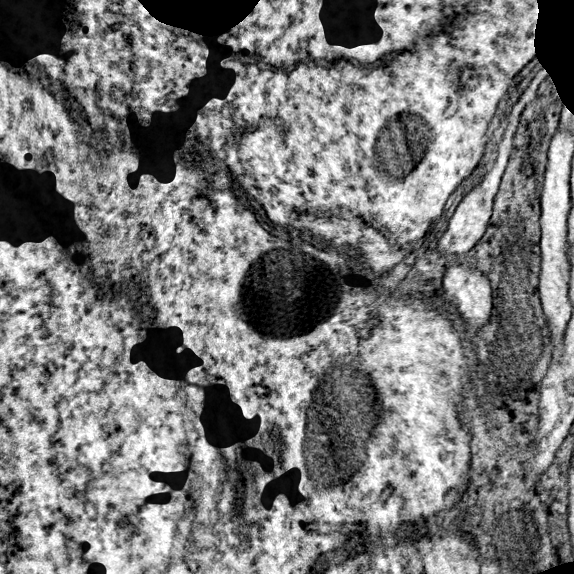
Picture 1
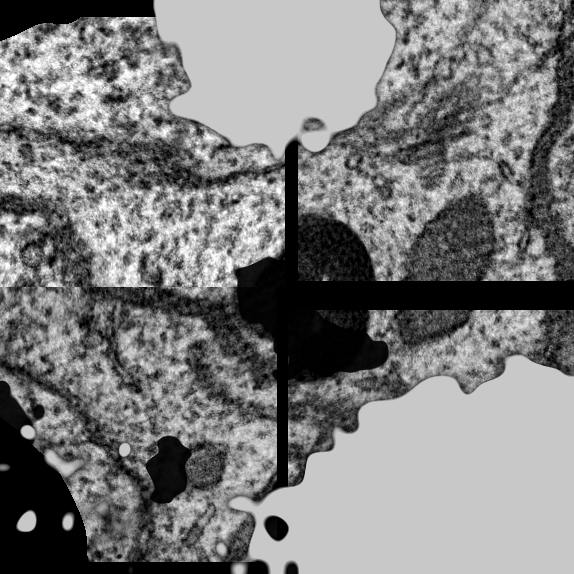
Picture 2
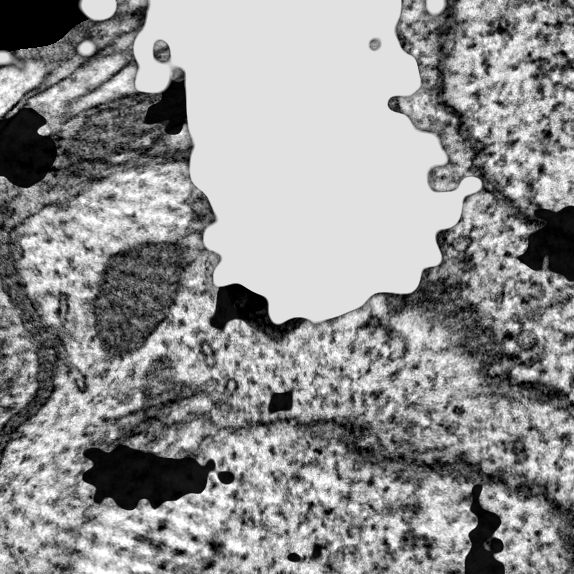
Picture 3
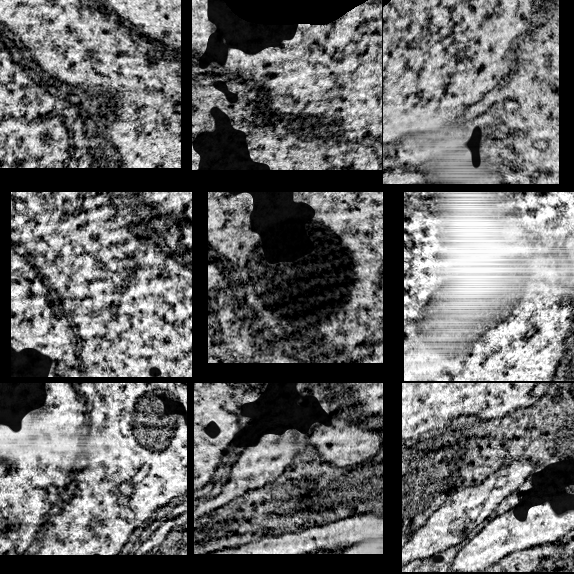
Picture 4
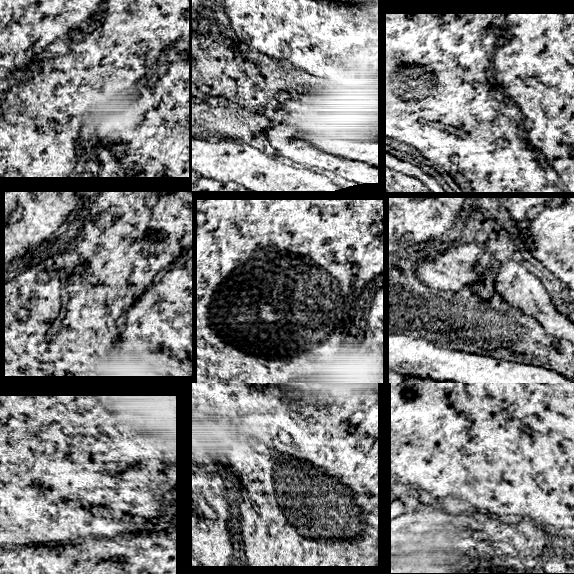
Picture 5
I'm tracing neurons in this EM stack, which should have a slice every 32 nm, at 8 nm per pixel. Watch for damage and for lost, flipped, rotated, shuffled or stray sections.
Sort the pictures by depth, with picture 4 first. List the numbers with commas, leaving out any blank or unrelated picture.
4, 1, 3, 2, 5

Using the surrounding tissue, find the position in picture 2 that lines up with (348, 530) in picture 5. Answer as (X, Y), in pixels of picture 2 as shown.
(414, 335)

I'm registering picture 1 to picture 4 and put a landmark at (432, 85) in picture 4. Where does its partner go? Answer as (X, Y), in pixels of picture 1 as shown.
(140, 485)

